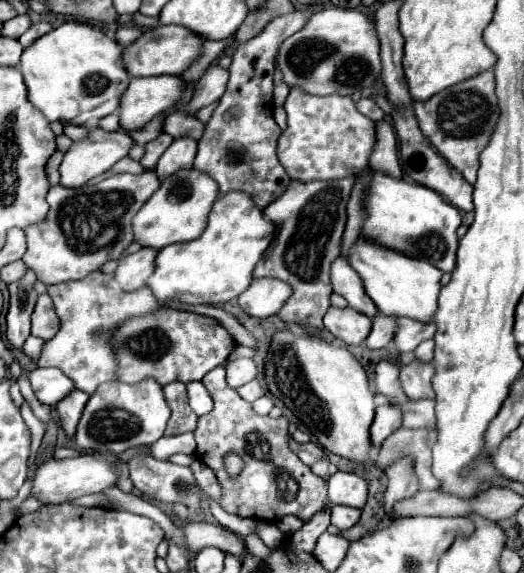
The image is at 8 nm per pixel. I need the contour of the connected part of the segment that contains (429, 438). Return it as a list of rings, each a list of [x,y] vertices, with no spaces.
[[[401,427],[391,437],[383,441],[383,447],[377,455],[377,467],[385,469],[391,461],[401,455],[415,457],[415,471],[421,483],[421,489],[439,489],[441,481],[431,471],[431,449],[437,441],[437,431],[433,429],[405,429]]]

